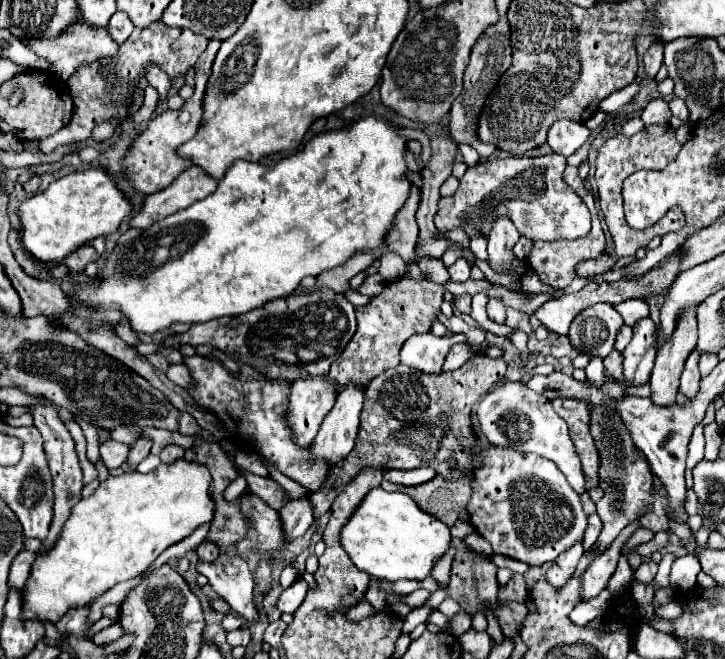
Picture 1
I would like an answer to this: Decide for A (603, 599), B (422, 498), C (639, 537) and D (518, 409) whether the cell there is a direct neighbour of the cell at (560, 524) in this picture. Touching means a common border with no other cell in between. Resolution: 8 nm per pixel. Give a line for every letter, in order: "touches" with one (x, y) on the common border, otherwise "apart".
A: apart
B: touches (470, 494)
C: apart
D: touches (545, 458)

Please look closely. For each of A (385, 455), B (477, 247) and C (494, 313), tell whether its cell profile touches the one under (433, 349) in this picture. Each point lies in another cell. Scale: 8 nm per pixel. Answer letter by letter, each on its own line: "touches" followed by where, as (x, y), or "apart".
A: touches (419, 370)
B: apart
C: apart

